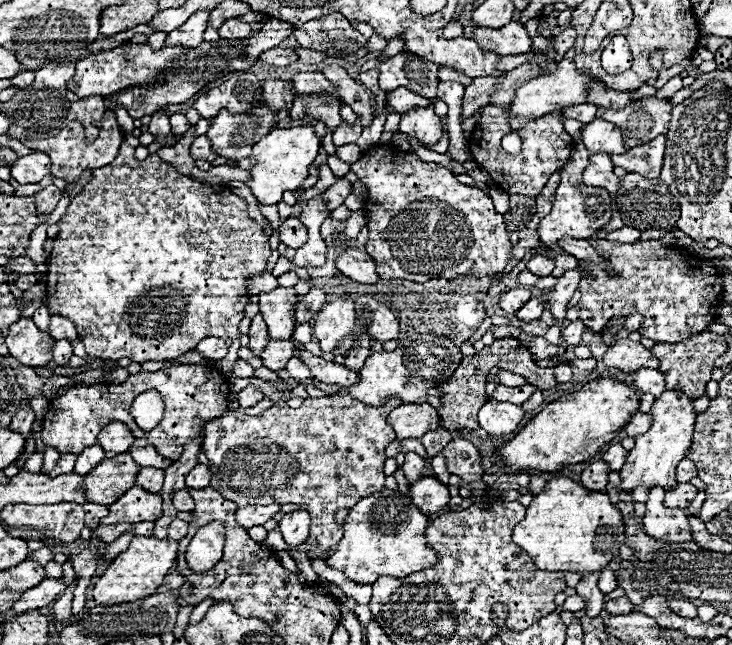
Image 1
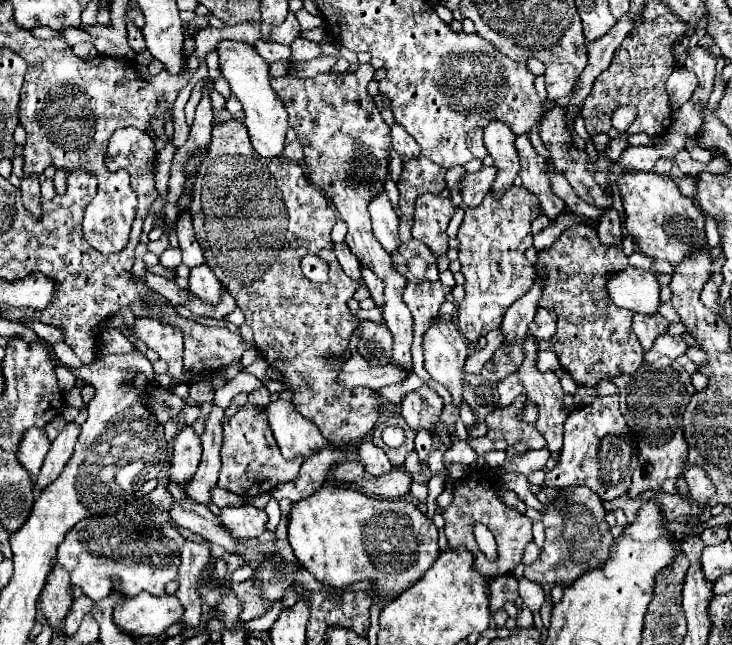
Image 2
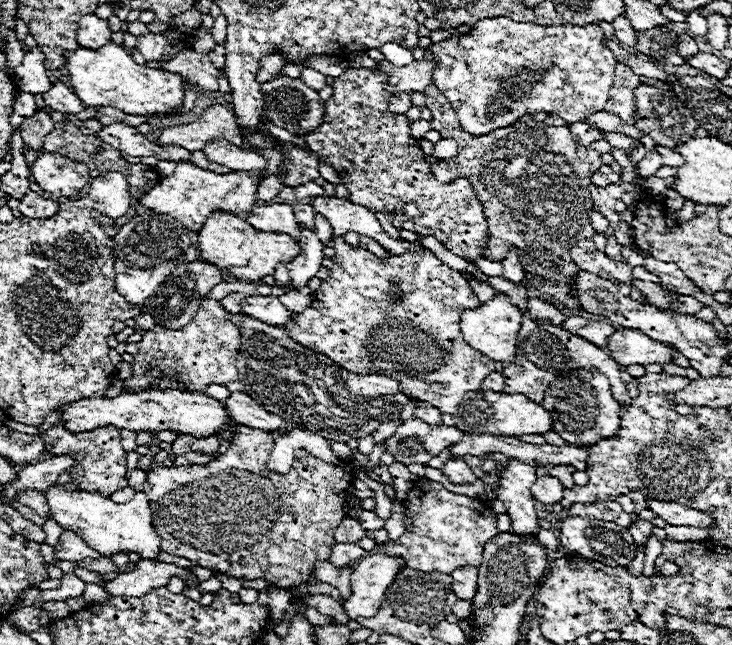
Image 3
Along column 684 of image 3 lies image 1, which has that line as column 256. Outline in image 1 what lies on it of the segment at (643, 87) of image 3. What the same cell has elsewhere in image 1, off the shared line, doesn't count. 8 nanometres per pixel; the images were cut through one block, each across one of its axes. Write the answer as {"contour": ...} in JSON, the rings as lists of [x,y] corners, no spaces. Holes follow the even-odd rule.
{"contour":[[[266,104],[254,106],[248,114],[232,116],[228,110],[220,110],[218,116],[212,118],[206,138],[216,154],[228,160],[248,158],[252,152],[252,142],[268,134],[270,124],[276,120],[276,114]]]}

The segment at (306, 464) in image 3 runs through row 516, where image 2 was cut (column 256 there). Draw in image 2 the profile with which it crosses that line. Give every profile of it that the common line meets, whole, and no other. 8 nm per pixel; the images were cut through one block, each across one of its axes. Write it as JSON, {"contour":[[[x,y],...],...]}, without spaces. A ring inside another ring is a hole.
{"contour":[[[238,120],[218,124],[212,130],[212,144],[206,160],[200,164],[196,174],[190,214],[196,240],[204,250],[206,264],[222,282],[222,286],[232,294],[238,308],[246,314],[246,324],[254,332],[254,342],[260,350],[260,356],[282,374],[282,380],[294,392],[292,402],[296,410],[314,422],[322,436],[332,442],[350,444],[366,436],[376,426],[380,416],[380,402],[376,394],[368,388],[348,390],[338,386],[336,376],[344,360],[334,364],[328,364],[326,360],[328,354],[344,354],[348,350],[350,334],[360,324],[360,320],[352,316],[346,302],[354,296],[362,282],[350,280],[340,264],[336,264],[336,256],[332,252],[334,244],[330,240],[330,230],[336,222],[336,210],[328,204],[322,192],[318,192],[306,180],[300,164],[286,158],[282,158],[282,164],[278,158],[260,158],[250,144],[246,126]],[[306,254],[316,254],[328,262],[328,282],[314,284],[302,274],[300,260]]]}

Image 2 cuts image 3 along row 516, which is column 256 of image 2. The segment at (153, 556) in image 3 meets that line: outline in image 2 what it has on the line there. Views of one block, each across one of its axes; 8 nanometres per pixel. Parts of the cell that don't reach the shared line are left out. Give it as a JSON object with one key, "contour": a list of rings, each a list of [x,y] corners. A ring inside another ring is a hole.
{"contour":[[[222,40],[218,42],[218,54],[220,54],[220,70],[222,76],[230,82],[232,92],[238,96],[238,100],[244,106],[246,114],[246,128],[252,140],[254,150],[264,156],[264,158],[278,158],[284,154],[286,148],[286,130],[288,126],[288,114],[282,104],[282,100],[276,96],[276,92],[270,86],[268,78],[268,64],[264,58],[258,56],[254,46],[244,44],[244,42],[234,42],[234,40]]]}

